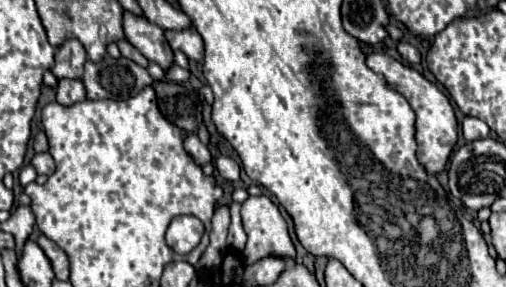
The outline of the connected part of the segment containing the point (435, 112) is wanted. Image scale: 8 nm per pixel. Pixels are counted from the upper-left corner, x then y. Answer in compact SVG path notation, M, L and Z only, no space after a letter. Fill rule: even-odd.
M372 53L366 59L366 65L376 71L382 73L386 77L386 81L390 85L394 85L410 103L410 107L416 113L416 141L418 141L418 161L426 167L428 173L438 173L444 169L452 147L458 141L458 121L454 115L454 109L448 101L448 97L436 87L436 83L430 83L424 75L420 75L416 69L396 61L390 55L384 53Z

